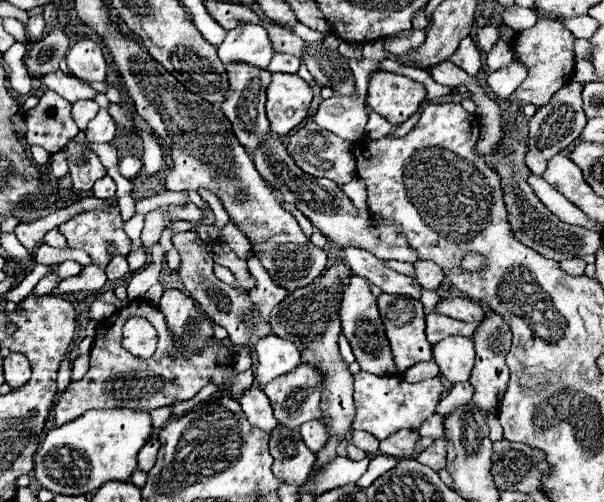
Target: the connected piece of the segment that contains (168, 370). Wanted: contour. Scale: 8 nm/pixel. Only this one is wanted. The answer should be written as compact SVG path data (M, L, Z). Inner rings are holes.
M135 300L129 306L117 310L111 318L99 322L99 326L97 326L97 336L95 336L93 350L91 350L89 372L79 382L71 382L69 388L63 392L61 400L57 402L57 406L55 406L57 426L67 424L67 422L75 420L77 416L83 416L87 410L99 410L99 408L155 410L161 406L169 406L173 402L193 398L209 382L217 382L217 384L227 382L229 384L227 392L237 394L237 396L243 394L245 390L249 390L253 384L251 370L247 370L243 374L235 374L231 350L217 340L211 340L211 344L201 354L195 354L189 358L183 354L177 354L177 358L175 358L175 354L177 352L173 350L173 338L171 338L171 332L167 330L165 316L155 306L151 306L147 300ZM133 314L147 318L159 332L157 350L147 360L133 356L131 352L127 352L121 346L121 328L123 328L125 320L131 318Z

